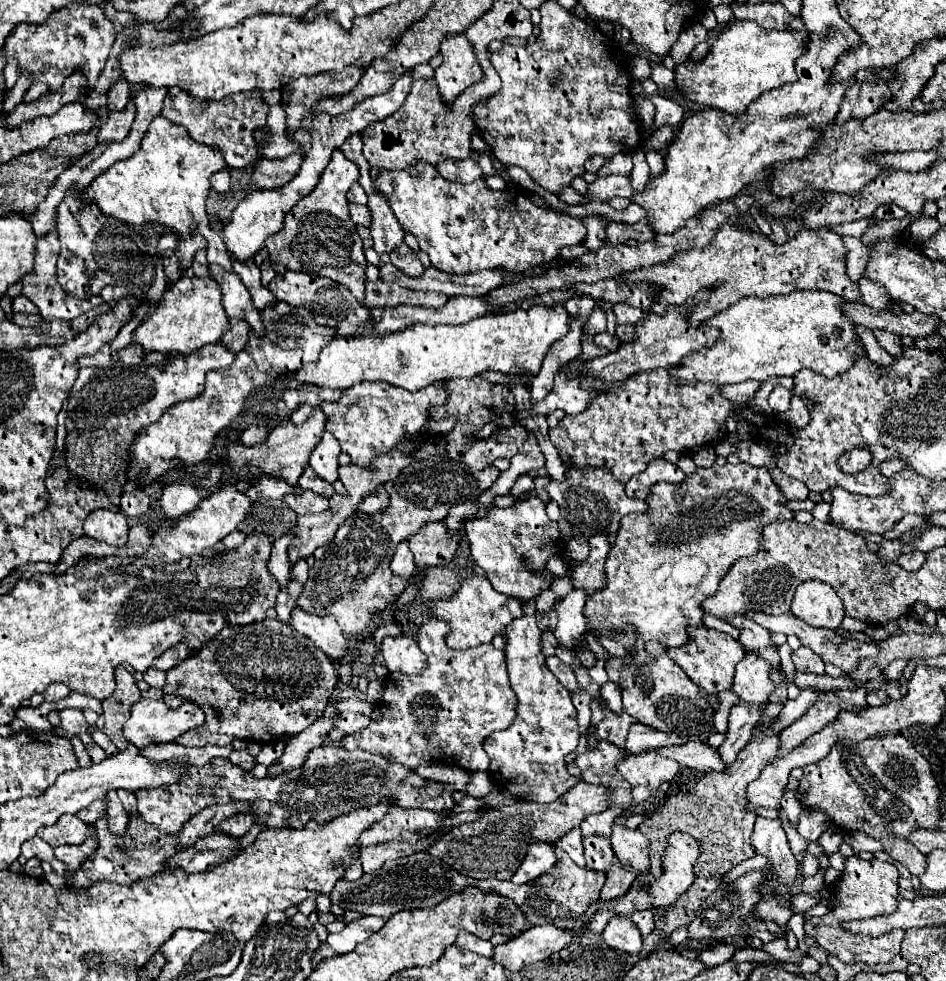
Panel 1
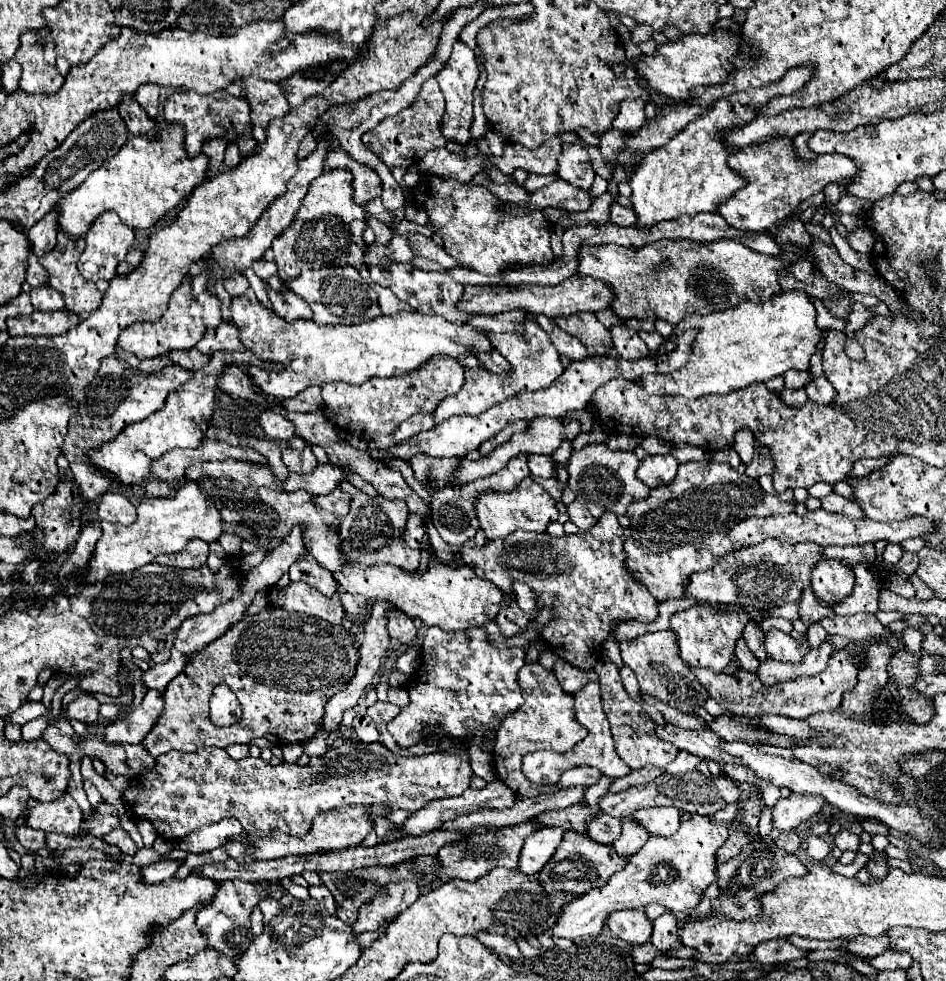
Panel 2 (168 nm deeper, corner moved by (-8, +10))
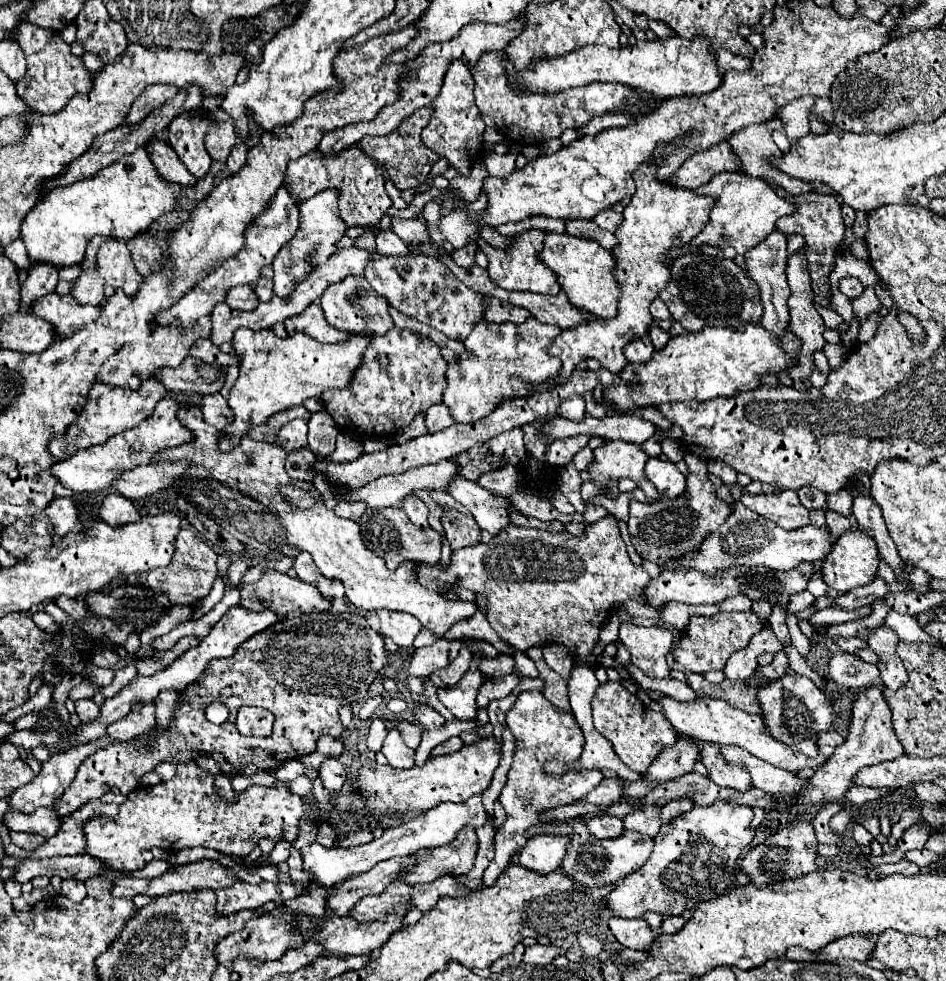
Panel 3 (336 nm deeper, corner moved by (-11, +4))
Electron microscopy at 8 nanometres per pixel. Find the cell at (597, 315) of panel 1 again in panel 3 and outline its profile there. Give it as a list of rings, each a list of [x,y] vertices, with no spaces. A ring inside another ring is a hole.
[[[658,297],[656,301],[652,301],[652,305],[650,305],[650,313],[652,313],[654,321],[670,319],[670,313],[668,313],[668,309],[666,309],[666,305],[664,305],[664,301],[662,301],[660,297]]]

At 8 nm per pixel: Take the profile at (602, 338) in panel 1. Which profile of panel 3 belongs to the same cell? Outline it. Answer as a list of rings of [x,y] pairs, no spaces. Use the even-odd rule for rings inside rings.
[[[648,335],[644,337],[634,337],[632,343],[624,347],[624,355],[630,363],[646,363],[654,353],[654,345]]]

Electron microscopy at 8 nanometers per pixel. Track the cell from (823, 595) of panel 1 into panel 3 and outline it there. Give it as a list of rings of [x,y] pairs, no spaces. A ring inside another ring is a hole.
[[[852,529],[852,531],[846,531],[838,543],[836,543],[836,549],[832,549],[828,553],[828,559],[824,559],[822,563],[822,577],[824,577],[824,583],[830,587],[830,589],[836,589],[838,593],[848,593],[856,587],[862,587],[862,585],[868,585],[874,581],[876,577],[876,569],[878,569],[878,547],[874,543],[874,539],[866,533],[866,531],[860,531],[860,529]]]

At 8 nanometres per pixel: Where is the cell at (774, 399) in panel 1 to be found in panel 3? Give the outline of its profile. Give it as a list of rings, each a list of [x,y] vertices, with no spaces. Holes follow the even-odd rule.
[[[806,247],[798,249],[796,253],[788,255],[788,267],[786,267],[786,275],[788,275],[788,285],[790,285],[790,299],[788,299],[788,309],[790,309],[790,329],[800,337],[802,341],[802,349],[798,355],[798,365],[794,367],[794,371],[790,373],[790,377],[794,381],[802,381],[808,379],[810,373],[814,371],[814,353],[824,349],[826,341],[822,337],[824,333],[824,321],[820,317],[820,313],[814,309],[814,291],[812,291],[812,283],[810,283],[810,275],[808,275],[808,263],[806,263]]]

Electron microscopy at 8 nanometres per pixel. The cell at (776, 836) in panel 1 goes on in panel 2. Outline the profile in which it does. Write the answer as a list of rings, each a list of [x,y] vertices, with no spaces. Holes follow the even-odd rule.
[[[791,793],[789,797],[781,797],[773,807],[773,827],[779,831],[791,831],[801,821],[807,821],[811,815],[819,813],[827,801],[817,795],[807,793]]]

